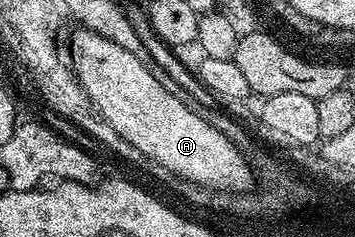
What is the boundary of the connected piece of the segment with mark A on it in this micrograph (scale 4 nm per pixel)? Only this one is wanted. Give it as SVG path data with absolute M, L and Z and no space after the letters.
M79 27L76 30L71 37L71 51L69 50L71 67L81 87L87 92L91 107L122 139L137 147L148 162L167 167L176 176L191 180L193 184L235 193L252 188L251 164L240 155L237 147L233 147L233 143L229 143L229 139L225 139L225 135L221 135L221 131L205 123L201 115L193 115L193 111L189 111L189 107L185 107L185 103L178 101L174 95L169 95L169 91L165 91L165 87L161 87L161 83L157 83L157 79L153 79L153 75L145 71L145 63L139 62L134 55L129 55L125 47L117 47L117 43L88 29Z

